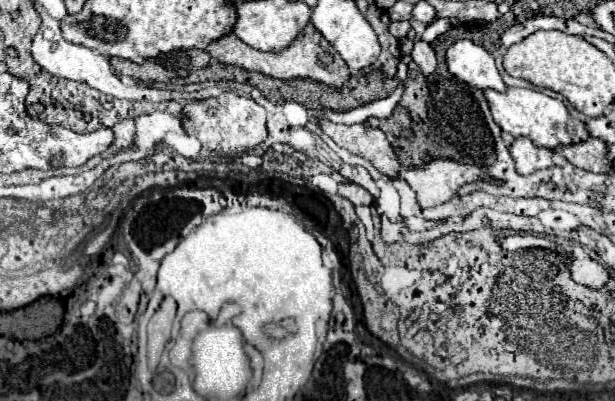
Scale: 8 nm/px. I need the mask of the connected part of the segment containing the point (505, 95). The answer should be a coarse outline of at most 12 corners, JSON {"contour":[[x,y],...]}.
{"contour":[[529,88],[483,90],[493,120],[539,146],[581,142],[567,106]]}

